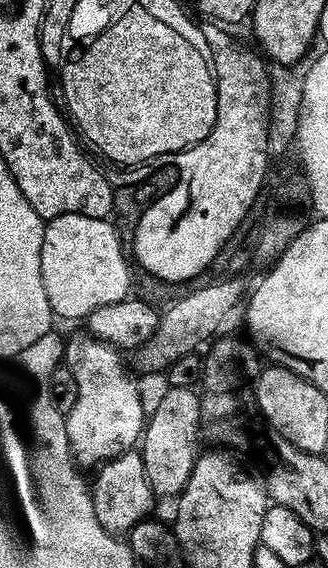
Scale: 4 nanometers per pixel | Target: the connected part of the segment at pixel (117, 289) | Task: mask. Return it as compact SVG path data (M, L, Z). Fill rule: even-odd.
M71 212L54 217L44 226L42 238L42 286L46 290L46 299L50 301L50 310L53 317L64 320L83 321L98 306L110 306L110 302L129 299L130 289L134 284L134 276L128 273L128 260L126 248L122 245L122 237L116 230L111 219L90 218L81 212Z

